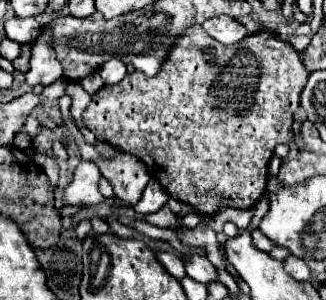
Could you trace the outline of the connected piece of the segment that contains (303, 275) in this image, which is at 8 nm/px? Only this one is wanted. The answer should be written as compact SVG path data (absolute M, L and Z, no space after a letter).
M290 255L288 259L284 259L284 271L286 271L288 275L292 273L292 277L296 277L298 281L308 281L308 279L310 279L310 269L308 269L308 265L306 265L302 259L294 257L294 255Z

